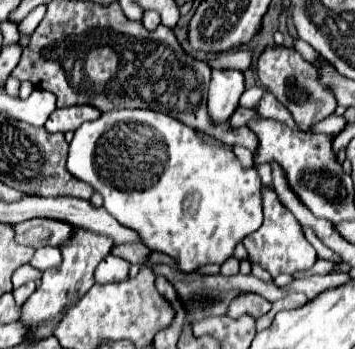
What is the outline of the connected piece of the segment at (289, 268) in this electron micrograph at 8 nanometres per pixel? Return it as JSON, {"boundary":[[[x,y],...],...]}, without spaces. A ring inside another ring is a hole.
{"boundary":[[[263,189],[263,213],[265,213],[263,225],[255,233],[245,237],[245,241],[243,241],[249,257],[255,263],[259,263],[265,271],[269,271],[273,277],[277,277],[281,273],[293,275],[297,271],[309,269],[317,261],[315,249],[305,239],[299,221],[293,217],[293,213],[289,209],[285,209],[281,205],[281,201],[277,199],[273,189]]]}

